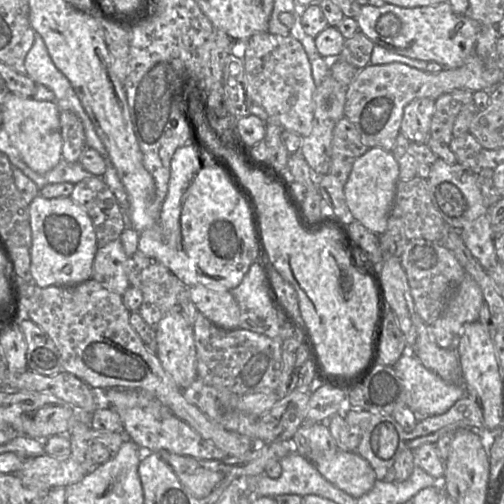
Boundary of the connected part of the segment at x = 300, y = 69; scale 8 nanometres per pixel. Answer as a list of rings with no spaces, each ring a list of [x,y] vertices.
[[[267,32],[257,33],[246,40],[243,56],[243,87],[247,97],[265,109],[269,115],[268,123],[277,123],[302,137],[312,130],[315,92],[317,86],[312,77],[311,61],[300,41],[291,36],[272,35]]]

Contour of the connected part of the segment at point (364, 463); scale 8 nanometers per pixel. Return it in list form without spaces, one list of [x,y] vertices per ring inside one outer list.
[[[340,448],[312,462],[325,479],[353,497],[368,492],[376,480],[375,472],[367,460]]]

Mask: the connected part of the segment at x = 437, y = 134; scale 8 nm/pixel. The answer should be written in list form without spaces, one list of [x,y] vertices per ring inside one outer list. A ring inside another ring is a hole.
[[[456,89],[444,93],[434,100],[435,109],[426,141],[438,159],[447,164],[456,163],[456,156],[450,149],[454,121],[460,110],[473,101],[473,91]]]

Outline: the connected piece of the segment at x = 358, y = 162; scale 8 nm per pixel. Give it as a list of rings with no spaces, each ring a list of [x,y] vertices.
[[[379,147],[369,148],[362,156],[354,159],[350,175],[343,185],[345,202],[353,219],[377,235],[386,233],[388,216],[394,203],[399,181],[399,165],[391,151]]]

